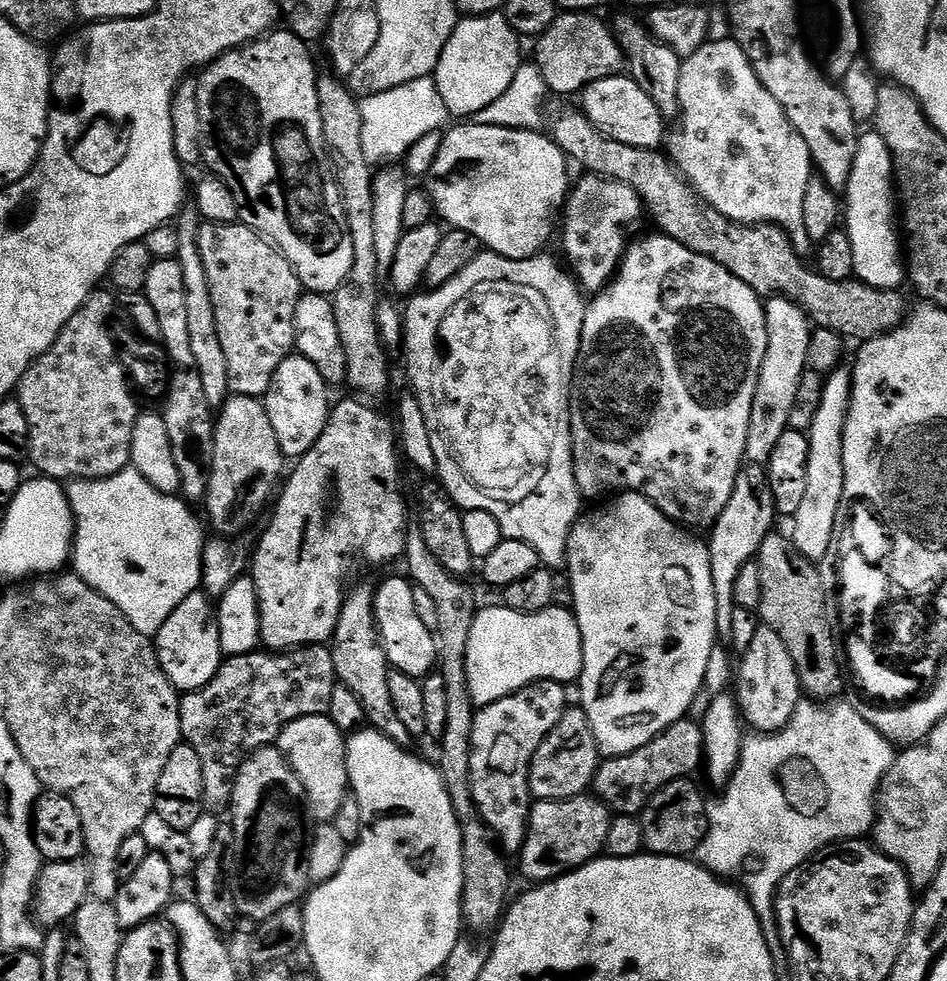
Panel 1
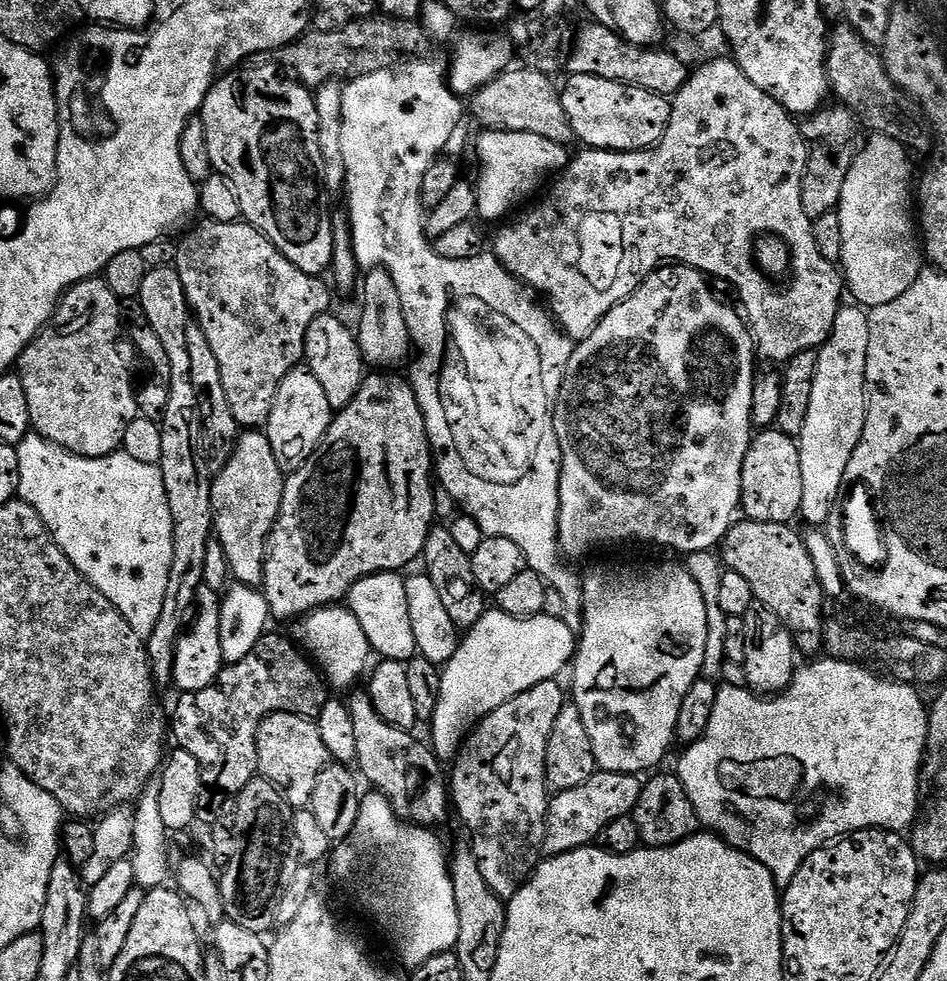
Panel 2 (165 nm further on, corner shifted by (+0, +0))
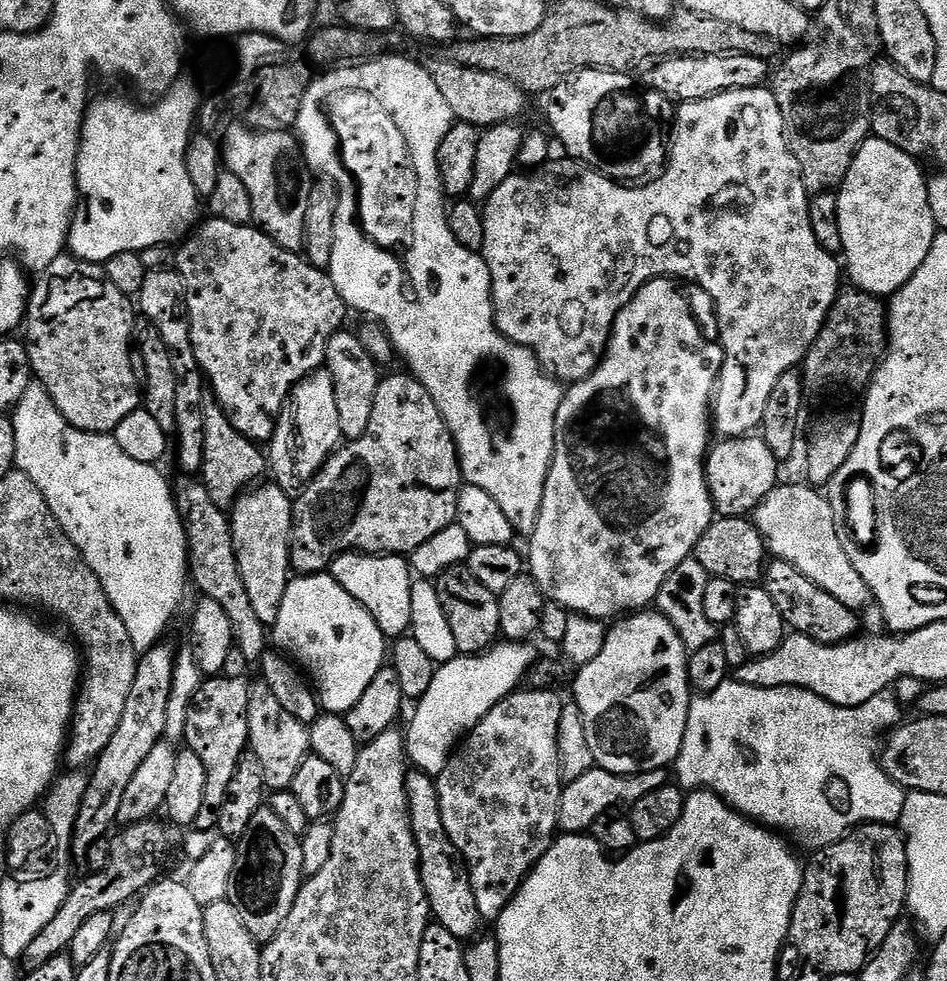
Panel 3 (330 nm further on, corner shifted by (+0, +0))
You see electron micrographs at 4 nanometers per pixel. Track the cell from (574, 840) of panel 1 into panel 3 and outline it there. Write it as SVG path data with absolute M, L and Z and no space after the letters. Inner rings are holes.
M593 766L582 778L574 778L563 785L560 793L560 809L556 819L559 831L564 834L584 834L600 816L609 815L619 804L630 806L638 798L650 794L650 790L658 790L669 783L667 771L639 772L637 776L619 776L608 772L605 768Z

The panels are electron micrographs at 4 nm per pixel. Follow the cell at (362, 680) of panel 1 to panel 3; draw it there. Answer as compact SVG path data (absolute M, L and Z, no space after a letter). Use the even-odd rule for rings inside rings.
M412 770L405 775L404 789L408 799L408 821L412 827L414 842L420 855L420 877L428 895L428 906L435 923L441 924L454 938L468 942L477 935L482 927L478 906L474 902L468 873L462 857L442 826L442 810L438 806L438 790L435 779L429 773Z

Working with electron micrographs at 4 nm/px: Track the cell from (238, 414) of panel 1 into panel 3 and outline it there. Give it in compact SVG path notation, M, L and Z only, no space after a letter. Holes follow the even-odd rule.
M261 483L245 492L232 505L230 523L238 570L242 574L242 582L246 586L250 606L254 606L254 614L258 614L258 622L271 626L276 623L278 610L282 610L282 594L286 594L286 586L292 572L290 546L294 500L276 483L267 483Z

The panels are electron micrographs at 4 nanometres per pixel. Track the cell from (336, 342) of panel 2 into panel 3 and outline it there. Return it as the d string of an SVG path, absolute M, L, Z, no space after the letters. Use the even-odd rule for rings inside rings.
M341 330L334 333L324 355L326 371L331 374L336 387L338 426L340 435L345 441L357 440L362 438L362 434L366 434L366 426L370 426L370 414L374 414L374 394L381 381L381 377L376 376L378 366L362 346L359 335L355 331L348 331Z

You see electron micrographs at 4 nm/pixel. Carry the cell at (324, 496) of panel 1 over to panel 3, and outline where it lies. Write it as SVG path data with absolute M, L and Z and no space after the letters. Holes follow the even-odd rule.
M403 374L404 376L384 376L380 381L380 385L376 388L376 393L374 394L374 414L370 414L370 426L366 426L366 434L362 434L362 438L357 440L349 440L343 446L336 449L332 453L331 458L320 467L320 472L311 480L310 483L304 488L304 491L299 493L295 497L292 506L292 545L290 546L290 558L292 559L292 572L299 574L301 576L314 576L317 574L324 574L329 571L334 562L334 558L338 558L343 552L358 551L367 552L369 556L402 556L405 558L411 557L414 550L418 550L418 546L422 546L422 542L430 542L430 538L434 538L434 534L438 534L438 530L446 530L446 526L457 523L457 512L459 510L459 504L461 502L462 493L462 473L460 470L460 456L456 452L456 443L452 437L452 431L446 426L444 421L444 415L438 410L436 405L436 400L430 398L430 394L426 390L426 386L422 386L419 380L411 374Z

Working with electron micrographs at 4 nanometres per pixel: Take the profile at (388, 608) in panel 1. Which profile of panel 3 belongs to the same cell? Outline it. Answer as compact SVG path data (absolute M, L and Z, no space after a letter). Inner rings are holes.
M343 552L334 558L330 574L350 598L354 598L378 622L385 638L400 638L412 627L410 594L414 573L402 556L369 556L367 552Z

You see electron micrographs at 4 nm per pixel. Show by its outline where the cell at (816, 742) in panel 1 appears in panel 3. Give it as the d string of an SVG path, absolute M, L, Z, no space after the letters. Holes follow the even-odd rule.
M729 678L725 680L722 686L718 686L718 690L697 695L693 699L688 711L686 734L682 738L682 750L678 754L674 765L674 771L676 771L676 776L674 772L674 780L684 790L714 792L721 796L733 810L748 817L749 820L754 820L777 833L787 834L789 837L791 837L790 835L797 836L802 843L809 844L812 850L819 850L829 844L836 843L859 825L873 822L895 825L899 821L904 809L906 792L899 784L895 784L880 767L877 749L875 747L872 749L872 739L880 735L880 737L883 737L889 730L897 727L902 720L900 711L902 711L901 705L898 703L896 696L892 694L881 694L853 708L840 708L838 705L827 701L826 698L819 697L810 689L798 687L766 689L740 684L735 678Z

